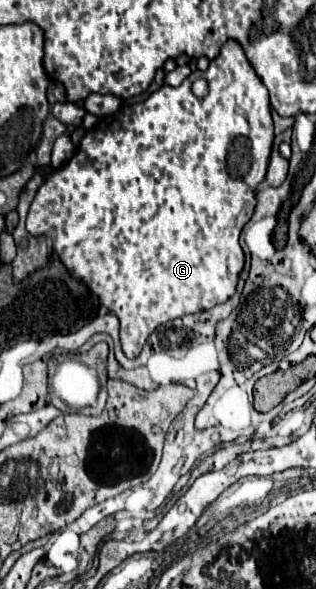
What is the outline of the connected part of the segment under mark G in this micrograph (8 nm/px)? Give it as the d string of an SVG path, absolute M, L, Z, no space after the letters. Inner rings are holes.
M234 39L226 41L220 55L214 61L210 61L210 67L206 71L194 71L194 73L200 73L200 77L204 77L210 87L210 93L200 101L192 93L192 83L194 83L196 75L188 75L182 81L182 85L178 85L178 87L162 85L146 101L128 105L128 107L120 109L118 113L100 119L86 133L86 137L82 139L80 149L74 153L74 157L64 167L60 167L56 173L52 173L46 179L46 183L38 189L38 193L30 205L28 219L26 219L26 229L32 235L44 235L44 237L52 239L52 249L60 257L60 261L66 265L66 269L76 279L82 279L90 287L90 291L100 297L100 303L104 307L108 307L112 313L118 315L122 351L128 359L136 359L140 355L146 339L158 325L162 325L170 319L188 315L188 313L212 309L214 305L224 303L234 295L236 285L238 285L238 275L242 273L242 267L244 267L244 251L238 243L238 237L240 237L242 227L252 217L252 211L256 207L254 189L264 179L268 159L270 159L270 149L272 149L272 141L274 141L274 125L272 125L272 115L270 115L268 89L262 83L262 79L254 73L254 67L250 65L250 61L246 61L246 55L242 53L242 45L238 45L238 41L234 41ZM232 155L240 157L240 173L238 173L238 169L232 169L232 163L230 163Z

